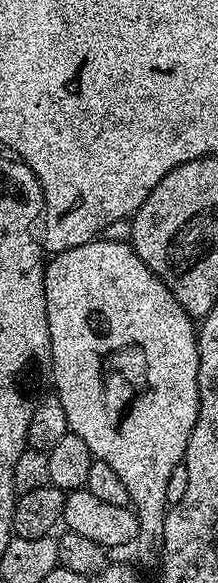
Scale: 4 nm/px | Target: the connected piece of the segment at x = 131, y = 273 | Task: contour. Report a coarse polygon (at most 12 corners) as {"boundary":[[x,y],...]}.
{"boundary":[[127,242],[45,268],[51,382],[156,559],[194,319]]}

